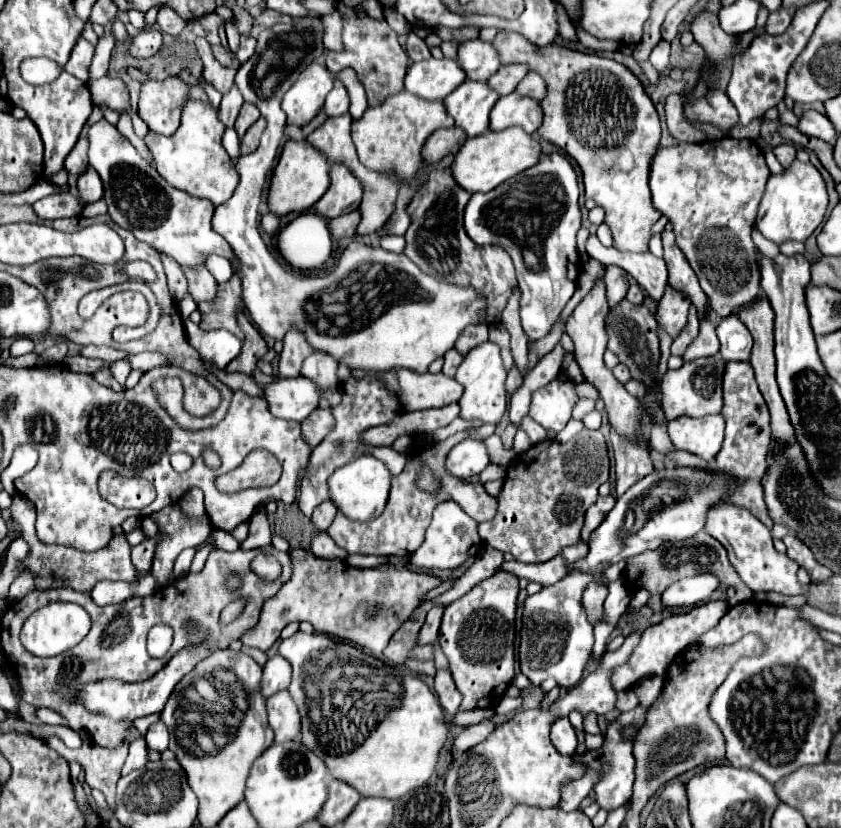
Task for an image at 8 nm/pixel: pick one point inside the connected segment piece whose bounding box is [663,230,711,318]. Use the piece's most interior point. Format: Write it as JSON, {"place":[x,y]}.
{"place":[681,278]}

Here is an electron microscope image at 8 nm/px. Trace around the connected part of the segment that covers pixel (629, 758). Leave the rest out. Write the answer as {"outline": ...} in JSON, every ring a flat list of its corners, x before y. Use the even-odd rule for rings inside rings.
{"outline":[[637,706,635,710,631,712,625,712,621,714,615,722,609,724,607,732,605,732,605,744,601,750,587,750,585,754,579,754,579,756,573,756,573,762,579,764,583,768,583,772,587,774,587,770,595,770,601,774,601,780,595,784,595,798,597,798,597,804,605,810,605,812,611,812,611,810,617,810,619,806,623,806,625,802,629,802,631,798,631,788,633,788,633,780,635,780,635,758,633,758,633,742,635,740,625,740,623,736,623,728,625,726,635,726,635,730,641,730,645,720,647,720,647,712,649,708,647,706]]}

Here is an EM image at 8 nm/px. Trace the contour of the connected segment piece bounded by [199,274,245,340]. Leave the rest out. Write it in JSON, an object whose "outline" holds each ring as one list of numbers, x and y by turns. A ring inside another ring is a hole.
{"outline":[[234,274,227,284,219,284,217,302,213,302,213,306,199,304,199,310,203,314,199,326,205,332,225,328,243,340,245,334,237,324,237,312,243,308,245,308,245,302,243,302,241,279]]}

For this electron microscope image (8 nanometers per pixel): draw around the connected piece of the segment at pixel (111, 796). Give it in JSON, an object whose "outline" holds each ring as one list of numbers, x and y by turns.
{"outline":[[57,737,45,738,45,742,63,758,79,760,85,770,85,782,91,788,97,788,105,794,105,800,111,810,117,804,117,780,121,778,121,768,127,758,129,740,119,744,117,748,103,748,97,744,83,744,79,750,70,749]]}

